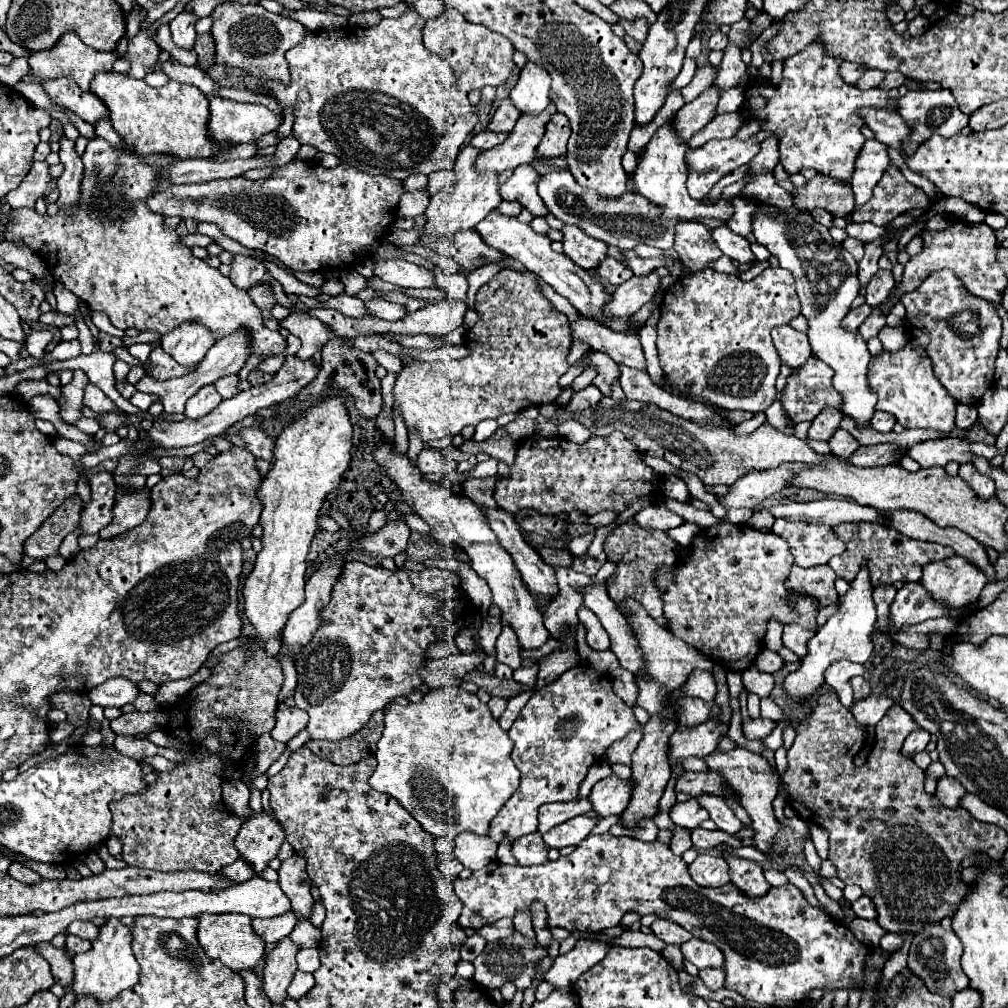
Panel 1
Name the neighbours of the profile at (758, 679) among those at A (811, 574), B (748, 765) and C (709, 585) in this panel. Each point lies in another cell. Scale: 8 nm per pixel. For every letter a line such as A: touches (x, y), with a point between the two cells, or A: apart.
A: apart
B: apart
C: touches (747, 668)

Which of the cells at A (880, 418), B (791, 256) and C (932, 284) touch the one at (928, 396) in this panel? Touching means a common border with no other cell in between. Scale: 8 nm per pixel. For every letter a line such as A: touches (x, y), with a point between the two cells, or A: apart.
A: touches (889, 413)
B: touches (870, 384)
C: touches (933, 371)

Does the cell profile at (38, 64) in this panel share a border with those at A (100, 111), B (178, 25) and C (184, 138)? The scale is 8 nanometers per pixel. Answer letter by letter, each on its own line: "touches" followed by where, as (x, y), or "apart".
A: touches (71, 79)
B: apart
C: touches (96, 75)

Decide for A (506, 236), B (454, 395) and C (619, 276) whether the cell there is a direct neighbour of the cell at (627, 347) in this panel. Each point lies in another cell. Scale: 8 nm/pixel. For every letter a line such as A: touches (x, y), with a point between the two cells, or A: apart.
A: touches (590, 317)
B: touches (570, 331)
C: apart

